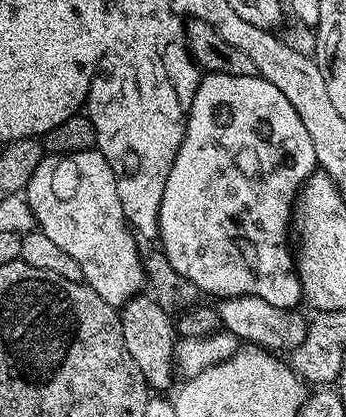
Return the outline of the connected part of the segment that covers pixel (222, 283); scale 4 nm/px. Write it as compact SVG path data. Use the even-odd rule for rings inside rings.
M211 72L211 73L208 73L208 74L205 74L205 75L202 75L202 78L201 78L201 81L200 81L200 82L199 82L199 86L198 86L198 87L197 87L197 89L196 89L196 90L195 90L195 98L194 98L194 99L193 99L193 101L192 101L192 102L191 102L191 110L190 110L190 111L189 111L189 117L188 117L188 118L187 118L187 130L186 130L186 131L185 131L185 137L184 137L184 138L183 138L183 142L182 142L182 143L181 143L181 145L180 145L180 146L179 146L179 154L175 154L175 162L174 162L174 163L173 163L173 165L172 165L172 166L171 166L171 174L167 174L167 186L163 186L163 206L159 206L159 248L160 248L160 251L162 251L162 252L164 252L164 254L165 254L165 255L166 255L166 256L167 256L167 261L168 261L168 262L171 262L171 266L173 266L173 267L174 267L174 268L175 268L175 270L177 270L177 271L178 271L178 272L179 272L179 274L183 274L183 277L184 277L184 278L187 278L187 281L189 281L189 282L191 282L191 283L193 283L193 284L194 284L194 286L195 286L195 287L196 287L196 288L197 288L197 289L198 289L198 291L199 291L199 292L200 292L200 293L201 293L201 294L207 294L207 292L210 292L210 294L211 294L211 295L213 295L213 296L217 296L217 297L216 297L216 298L224 298L224 297L229 297L229 296L243 296L243 295L254 295L254 296L256 296L256 297L257 297L257 298L263 298L263 300L264 300L264 301L266 301L266 302L271 302L271 305L273 305L273 306L279 306L279 307L285 307L285 308L294 308L294 309L296 309L296 308L297 308L297 307L298 307L298 305L300 305L300 304L301 304L301 303L302 303L302 300L303 300L303 297L302 297L302 295L301 295L301 282L300 282L300 274L299 274L299 272L298 272L298 261L297 261L297 260L296 260L296 259L295 259L295 252L294 252L294 249L293 249L293 248L292 248L292 247L291 247L291 249L289 249L289 223L291 223L291 225L292 225L292 224L293 224L293 223L294 223L294 220L295 220L295 205L296 205L296 202L297 202L297 199L298 199L298 193L299 193L299 192L301 192L301 190L302 190L302 185L303 185L303 184L305 184L305 182L306 182L306 181L307 181L307 180L309 180L309 178L310 178L310 177L311 177L311 176L312 176L312 175L313 175L313 173L314 173L314 171L315 171L315 169L316 169L316 168L317 168L317 159L316 159L316 158L315 158L315 146L311 146L311 138L310 138L310 136L308 136L308 134L307 134L307 129L305 129L305 127L304 127L304 126L303 126L303 121L301 121L301 120L300 120L300 119L299 119L299 114L298 114L298 113L297 113L297 111L296 111L296 110L295 110L295 106L291 106L291 102L287 102L287 97L285 97L285 96L284 96L284 94L282 94L282 92L280 92L280 91L279 91L279 90L278 90L278 89L277 89L277 87L276 87L276 86L271 86L271 82L267 82L267 81L266 81L266 80L265 80L265 79L264 79L264 78L262 78L262 76L259 76L259 75L255 75L255 76L232 76L232 75L231 75L231 74L223 74L223 73L222 73L222 72Z

